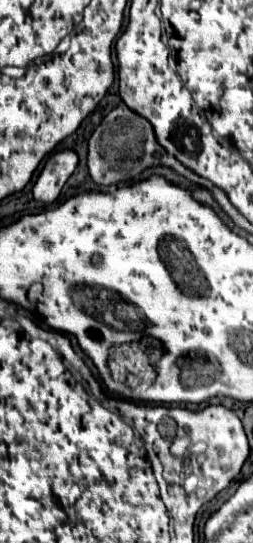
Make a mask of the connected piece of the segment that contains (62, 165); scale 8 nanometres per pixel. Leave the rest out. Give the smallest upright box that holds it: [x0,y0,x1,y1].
[33,150,77,204]

